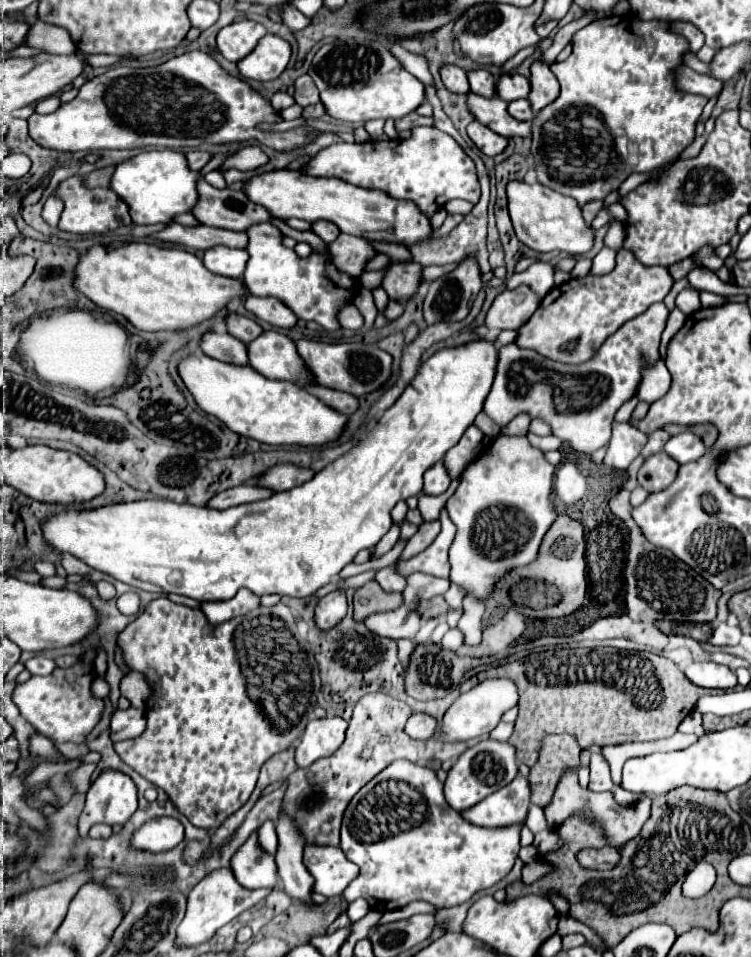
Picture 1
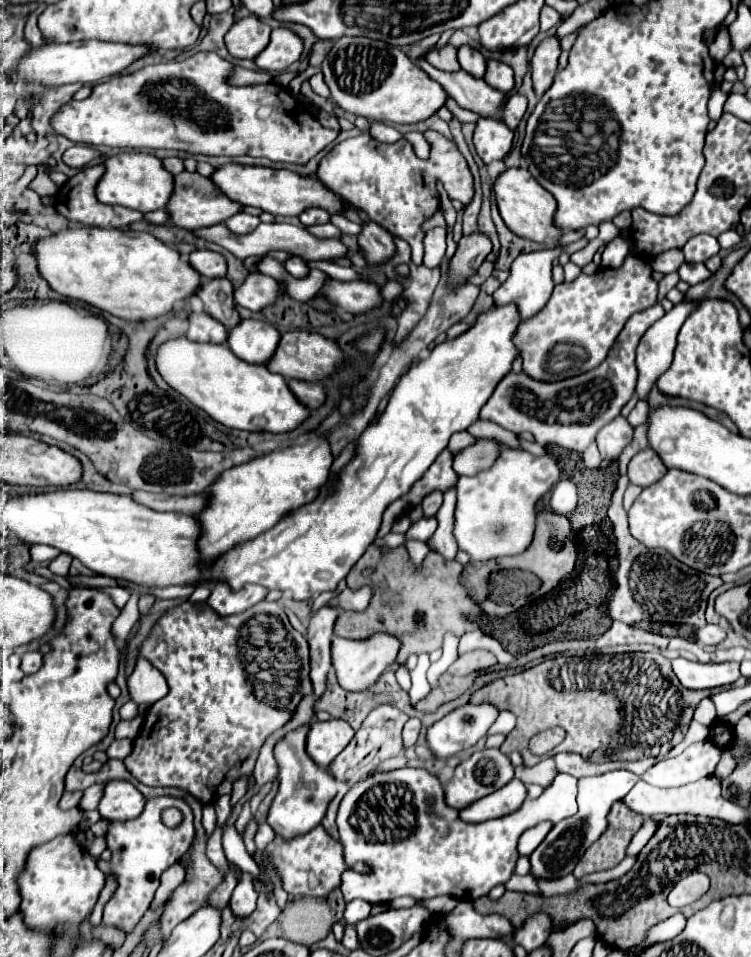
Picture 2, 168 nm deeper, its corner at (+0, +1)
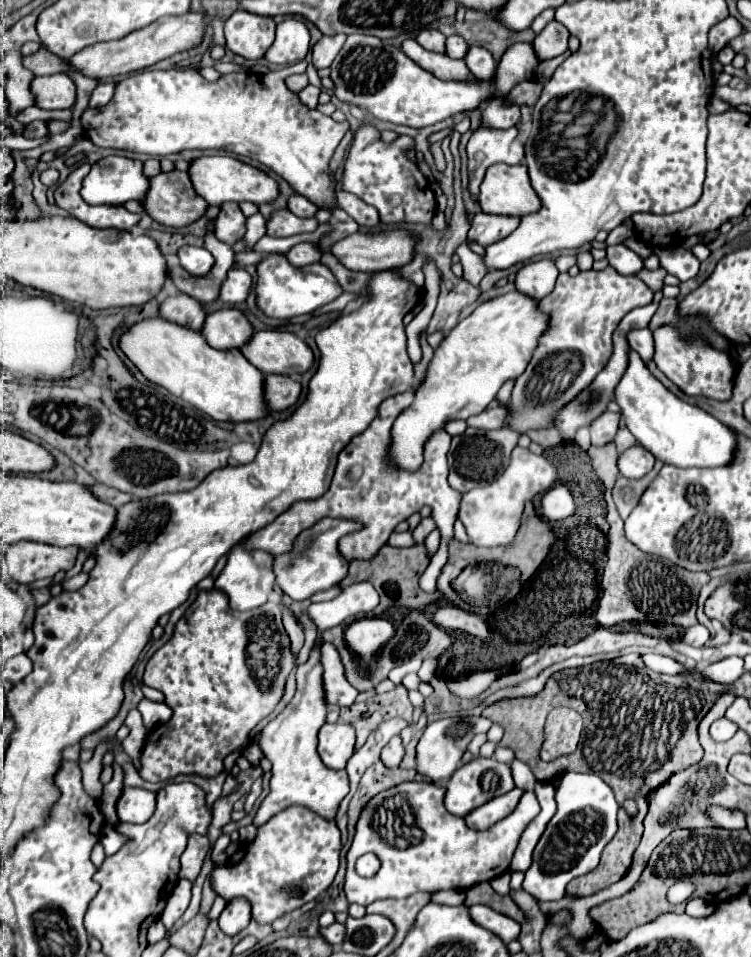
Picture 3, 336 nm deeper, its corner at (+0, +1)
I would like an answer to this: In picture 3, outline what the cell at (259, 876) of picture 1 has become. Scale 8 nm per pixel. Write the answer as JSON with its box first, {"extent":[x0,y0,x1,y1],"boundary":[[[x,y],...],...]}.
{"extent":[219,900,251,936],"boundary":[[[231,900],[231,904],[225,906],[225,910],[219,916],[219,928],[233,936],[241,932],[251,920],[251,904],[247,900]]]}

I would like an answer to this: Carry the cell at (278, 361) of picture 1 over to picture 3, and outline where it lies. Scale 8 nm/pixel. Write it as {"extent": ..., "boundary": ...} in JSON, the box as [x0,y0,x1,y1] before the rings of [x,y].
{"extent":[201,308,255,350],"boundary":[[[225,308],[207,314],[201,334],[217,350],[241,350],[251,340],[255,328],[249,318],[237,308]]]}

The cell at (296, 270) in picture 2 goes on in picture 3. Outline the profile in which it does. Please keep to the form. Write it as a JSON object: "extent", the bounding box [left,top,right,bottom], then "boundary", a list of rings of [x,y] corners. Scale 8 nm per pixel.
{"extent":[287,244,321,266],"boundary":[[[297,244],[293,246],[289,252],[287,252],[287,260],[293,264],[293,266],[305,266],[305,264],[311,264],[311,262],[317,262],[321,256],[317,252],[315,246],[311,244]]]}

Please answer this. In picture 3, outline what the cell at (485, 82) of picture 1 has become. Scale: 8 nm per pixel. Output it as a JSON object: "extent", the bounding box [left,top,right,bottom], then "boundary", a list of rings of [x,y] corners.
{"extent":[447,36,469,60],"boundary":[[[461,36],[447,38],[447,56],[463,60],[463,56],[467,56],[467,48],[469,48],[469,44]]]}

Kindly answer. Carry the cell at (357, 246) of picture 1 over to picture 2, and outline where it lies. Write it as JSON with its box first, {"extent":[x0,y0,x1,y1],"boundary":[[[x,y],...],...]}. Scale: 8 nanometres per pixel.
{"extent":[307,222,339,238],"boundary":[[[327,222],[327,224],[315,224],[315,226],[309,226],[307,230],[313,236],[319,236],[319,238],[339,238],[339,228],[333,226],[331,222]]]}

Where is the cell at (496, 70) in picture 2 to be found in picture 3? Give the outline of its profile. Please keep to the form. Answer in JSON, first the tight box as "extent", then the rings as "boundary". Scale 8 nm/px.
{"extent":[465,46,497,80],"boundary":[[[471,46],[469,48],[465,64],[475,74],[477,80],[493,80],[495,72],[497,72],[497,62],[495,62],[493,54],[489,50],[481,48],[481,46]]]}

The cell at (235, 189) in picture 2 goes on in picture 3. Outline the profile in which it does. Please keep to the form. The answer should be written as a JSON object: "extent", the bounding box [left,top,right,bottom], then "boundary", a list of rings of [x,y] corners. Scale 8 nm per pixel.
{"extent":[189,156,279,206],"boundary":[[[203,156],[191,162],[189,176],[195,186],[195,192],[203,196],[211,206],[221,206],[225,202],[237,202],[237,204],[253,202],[261,206],[261,204],[275,202],[279,198],[279,184],[271,176],[267,176],[259,168],[253,168],[229,156]]]}

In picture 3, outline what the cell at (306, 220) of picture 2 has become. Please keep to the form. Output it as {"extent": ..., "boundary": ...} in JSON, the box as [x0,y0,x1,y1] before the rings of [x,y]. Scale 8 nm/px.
{"extent":[289,196,319,218],"boundary":[[[293,196],[289,198],[289,210],[299,218],[313,218],[319,208],[311,204],[311,200],[307,200],[305,196]]]}

